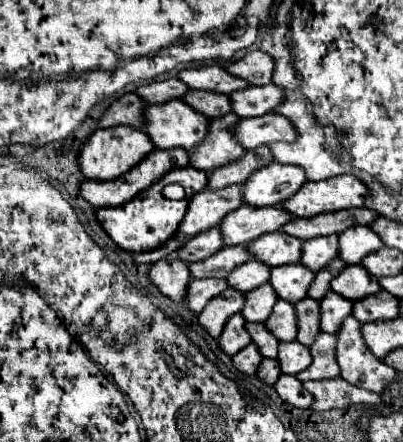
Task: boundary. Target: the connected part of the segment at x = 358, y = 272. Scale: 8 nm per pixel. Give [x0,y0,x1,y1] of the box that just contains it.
[331,265,381,301]

